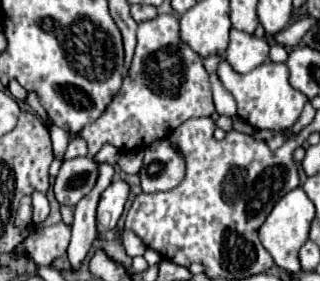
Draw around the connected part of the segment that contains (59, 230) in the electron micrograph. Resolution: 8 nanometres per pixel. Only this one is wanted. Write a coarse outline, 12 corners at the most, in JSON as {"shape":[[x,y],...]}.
{"shape":[[64,221],[36,231],[16,247],[36,265],[66,253],[70,225]]}

